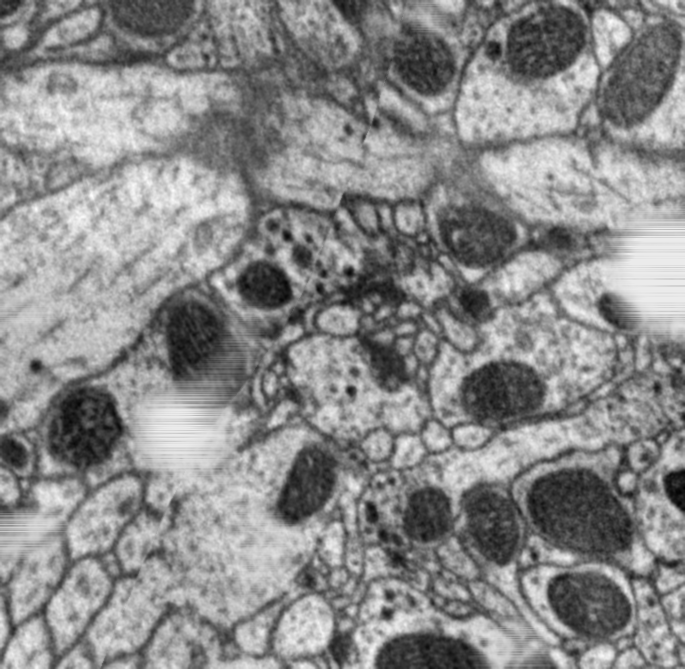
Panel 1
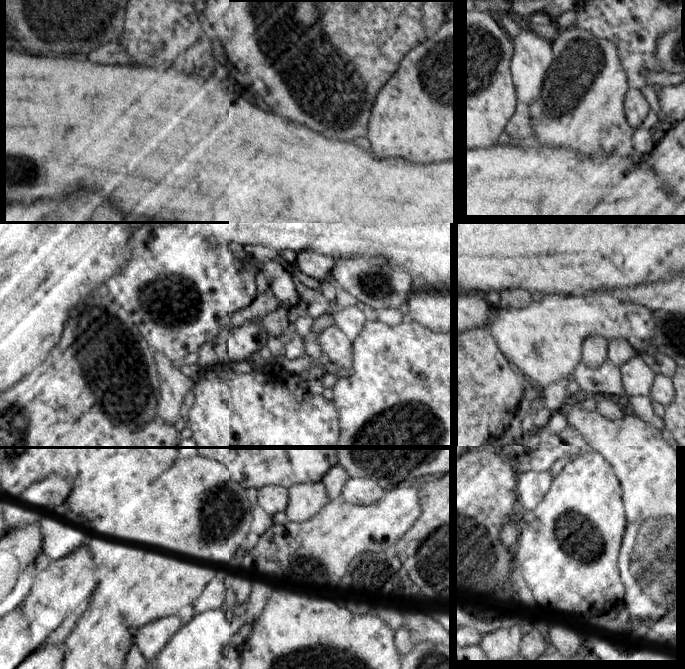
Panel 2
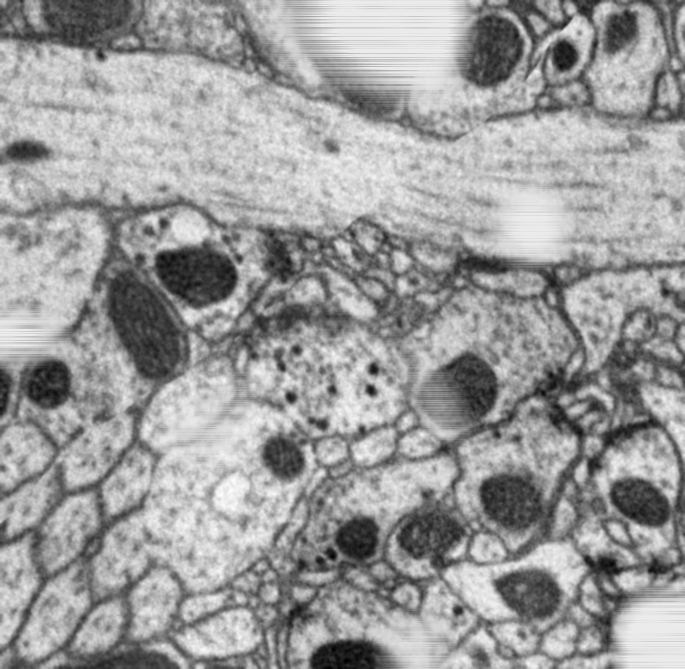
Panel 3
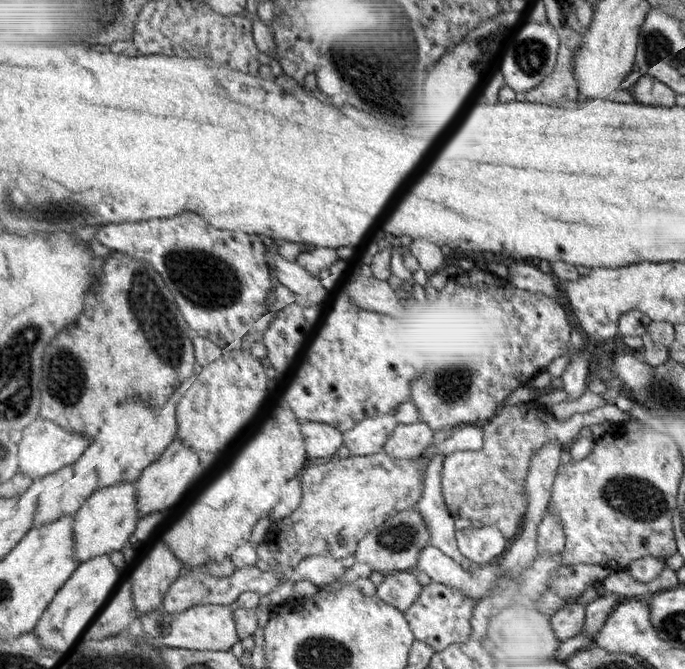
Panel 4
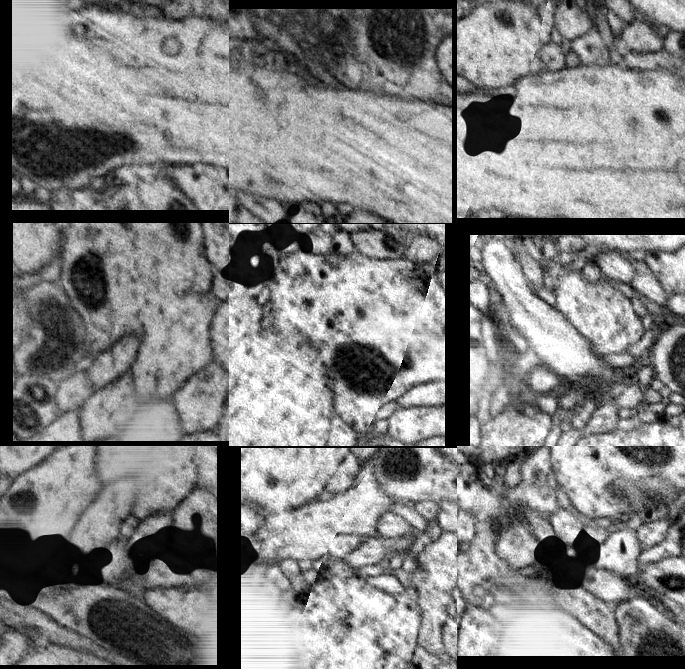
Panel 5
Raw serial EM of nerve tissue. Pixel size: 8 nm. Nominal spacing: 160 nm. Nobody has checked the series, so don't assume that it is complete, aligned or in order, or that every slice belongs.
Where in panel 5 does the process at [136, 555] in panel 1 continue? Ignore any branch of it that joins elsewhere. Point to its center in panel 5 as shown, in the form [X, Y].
[200, 405]

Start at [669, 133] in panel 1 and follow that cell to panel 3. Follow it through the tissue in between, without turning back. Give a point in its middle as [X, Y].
[631, 48]

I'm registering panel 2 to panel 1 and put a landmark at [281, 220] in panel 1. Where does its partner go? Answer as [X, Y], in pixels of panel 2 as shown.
[197, 237]

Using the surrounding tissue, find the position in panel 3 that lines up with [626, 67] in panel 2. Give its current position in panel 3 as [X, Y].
[664, 47]

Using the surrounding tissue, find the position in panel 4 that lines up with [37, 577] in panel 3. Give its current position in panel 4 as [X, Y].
[48, 587]

